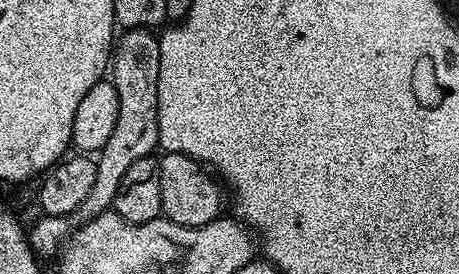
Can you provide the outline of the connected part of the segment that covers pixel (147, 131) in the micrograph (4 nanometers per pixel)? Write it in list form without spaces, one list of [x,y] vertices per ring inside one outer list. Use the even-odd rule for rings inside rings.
[[[130,28],[120,33],[111,57],[111,79],[115,86],[115,94],[119,94],[119,122],[115,122],[111,138],[107,138],[101,151],[96,153],[97,169],[91,194],[87,194],[87,198],[83,198],[83,202],[69,215],[38,215],[33,229],[28,229],[29,244],[38,257],[56,257],[64,248],[66,240],[73,235],[73,231],[91,218],[110,211],[115,194],[119,190],[119,182],[123,182],[123,174],[127,174],[127,169],[134,162],[139,162],[139,158],[147,158],[158,151],[159,39],[153,35],[148,28]]]

